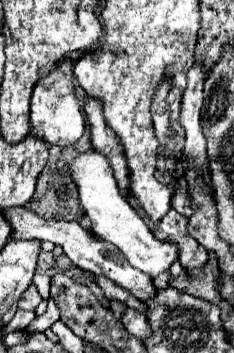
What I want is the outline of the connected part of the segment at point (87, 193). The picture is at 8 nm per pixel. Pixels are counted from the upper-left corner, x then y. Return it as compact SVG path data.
M90 150L90 152L78 154L78 158L72 160L70 170L72 170L74 182L78 184L80 204L92 222L92 232L96 232L96 236L100 236L102 240L112 242L134 268L146 272L150 278L156 278L162 272L170 270L170 266L180 256L178 244L172 240L158 240L150 232L146 222L136 214L136 210L120 194L108 160L104 160L104 156L100 156L96 150Z

